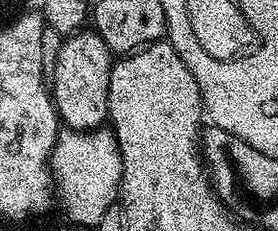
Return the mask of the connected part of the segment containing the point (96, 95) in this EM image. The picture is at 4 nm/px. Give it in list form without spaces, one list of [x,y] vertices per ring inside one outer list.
[[[82,28],[57,47],[54,58],[52,97],[59,119],[71,130],[96,130],[110,113],[110,67],[112,55],[104,40],[93,29]]]

